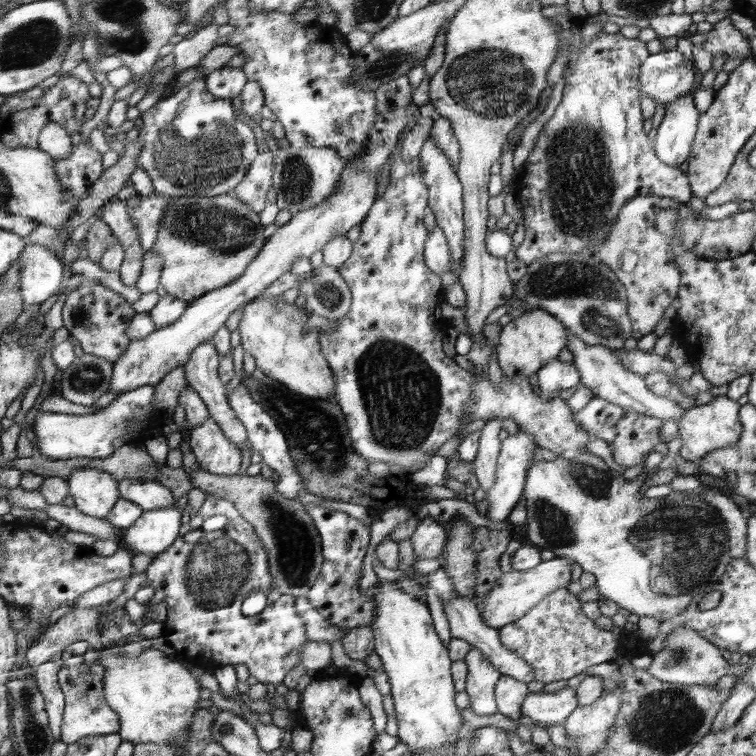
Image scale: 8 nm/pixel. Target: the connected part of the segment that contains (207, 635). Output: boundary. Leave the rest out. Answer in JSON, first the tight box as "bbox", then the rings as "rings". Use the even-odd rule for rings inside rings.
{"bbox":[146,494,309,684],"rings":[[[207,494],[196,516],[183,524],[181,536],[173,542],[168,550],[152,559],[146,571],[147,585],[154,588],[154,596],[148,600],[148,608],[156,604],[166,604],[167,618],[164,630],[167,634],[165,645],[179,658],[189,661],[192,665],[204,670],[215,670],[218,667],[236,664],[246,664],[252,681],[284,684],[284,678],[289,670],[302,664],[301,648],[309,640],[306,620],[297,610],[297,598],[282,594],[270,574],[269,552],[257,534],[252,524],[240,514],[237,505],[230,499]],[[214,515],[226,515],[228,522],[224,528],[216,531],[203,531],[202,537],[196,543],[184,540],[184,534],[192,530],[202,530],[206,519]],[[254,590],[260,590],[268,595],[266,608],[256,616],[246,616],[241,612],[242,600]]]}

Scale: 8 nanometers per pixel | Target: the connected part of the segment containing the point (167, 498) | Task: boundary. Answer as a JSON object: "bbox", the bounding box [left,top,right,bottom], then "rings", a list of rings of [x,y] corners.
{"bbox":[120,479,177,512],"rings":[[[126,479],[120,482],[121,498],[138,504],[144,512],[162,510],[177,503],[174,494],[156,481]]]}

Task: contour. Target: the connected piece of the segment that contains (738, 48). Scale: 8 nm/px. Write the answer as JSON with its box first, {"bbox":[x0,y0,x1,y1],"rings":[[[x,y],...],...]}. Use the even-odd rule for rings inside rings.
{"bbox":[702,17,752,59],"rings":[[[730,17],[723,18],[706,34],[706,42],[702,44],[704,50],[713,57],[745,59],[752,55],[749,38],[744,35],[730,21]]]}

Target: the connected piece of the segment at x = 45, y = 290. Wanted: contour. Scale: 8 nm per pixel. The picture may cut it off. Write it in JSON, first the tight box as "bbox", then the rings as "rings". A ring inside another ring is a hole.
{"bbox":[21,244,64,305],"rings":[[[30,244],[21,255],[21,296],[24,305],[42,305],[59,293],[64,266],[55,254],[44,246]]]}

